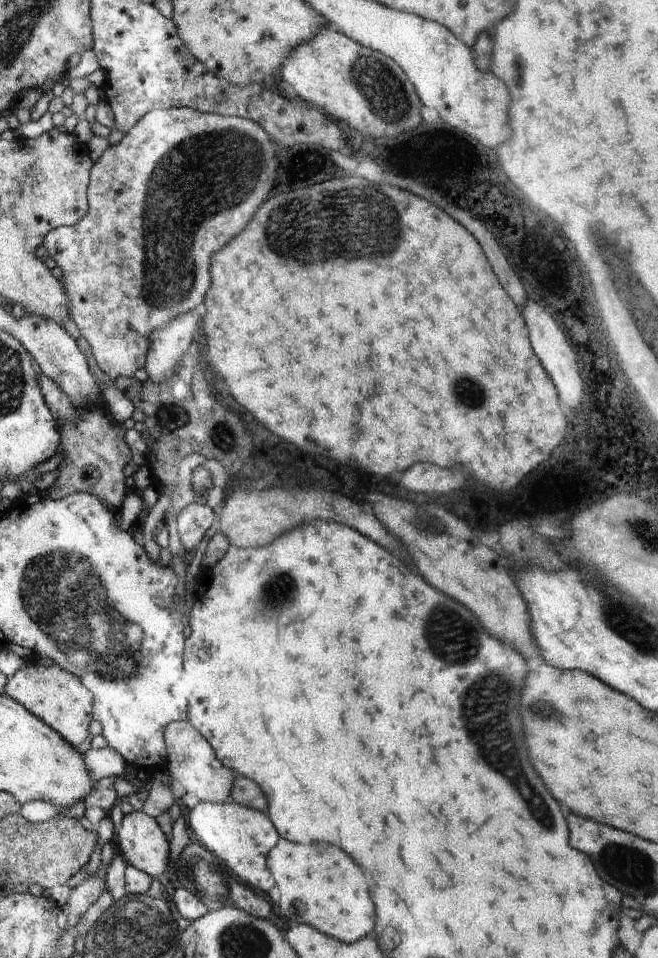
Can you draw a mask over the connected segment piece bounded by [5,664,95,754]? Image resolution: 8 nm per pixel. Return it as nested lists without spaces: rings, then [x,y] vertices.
[[[26,665],[15,676],[9,678],[5,688],[6,695],[12,697],[18,704],[24,705],[30,713],[40,718],[55,732],[61,734],[78,752],[85,754],[90,751],[90,714],[93,714],[95,703],[93,693],[85,688],[80,678],[73,676],[57,665],[44,667]]]

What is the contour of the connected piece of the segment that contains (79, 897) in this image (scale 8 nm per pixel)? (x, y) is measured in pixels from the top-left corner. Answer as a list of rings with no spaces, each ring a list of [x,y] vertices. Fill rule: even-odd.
[[[102,872],[90,874],[82,884],[70,891],[67,902],[69,906],[67,909],[68,923],[65,930],[72,930],[80,922],[80,918],[84,916],[86,910],[100,898],[105,890],[105,880],[102,875]]]

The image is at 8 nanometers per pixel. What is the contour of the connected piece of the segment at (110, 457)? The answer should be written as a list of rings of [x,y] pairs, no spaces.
[[[73,403],[76,408],[76,420],[64,422],[60,426],[62,434],[62,454],[64,460],[58,470],[58,480],[45,494],[53,500],[59,500],[72,496],[75,493],[89,493],[106,500],[111,508],[120,509],[126,486],[124,486],[124,466],[132,460],[132,452],[124,442],[124,430],[122,426],[108,420],[112,418],[104,404],[82,405]]]

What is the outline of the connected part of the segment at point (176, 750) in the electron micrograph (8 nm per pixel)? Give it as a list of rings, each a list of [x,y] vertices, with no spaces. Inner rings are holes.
[[[188,721],[172,722],[164,734],[167,756],[167,771],[181,793],[196,794],[201,802],[225,803],[231,799],[231,790],[236,774],[225,768],[210,747],[210,744]]]

